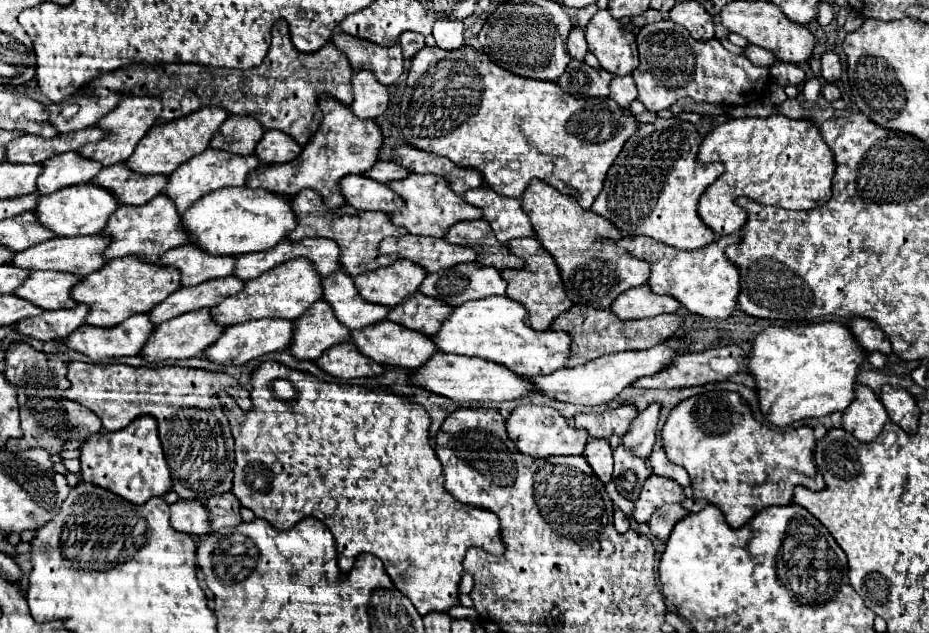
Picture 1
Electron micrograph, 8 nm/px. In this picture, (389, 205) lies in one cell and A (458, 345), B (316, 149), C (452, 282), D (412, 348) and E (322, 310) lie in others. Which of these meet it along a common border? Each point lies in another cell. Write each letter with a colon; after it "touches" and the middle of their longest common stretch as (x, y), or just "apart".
A: apart
B: touches (359, 174)
C: apart
D: apart
E: apart

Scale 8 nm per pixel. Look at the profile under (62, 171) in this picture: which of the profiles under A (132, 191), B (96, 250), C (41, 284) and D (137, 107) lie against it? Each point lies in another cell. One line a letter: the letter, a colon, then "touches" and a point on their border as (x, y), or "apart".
A: touches (96, 174)
B: apart
C: apart
D: touches (89, 160)

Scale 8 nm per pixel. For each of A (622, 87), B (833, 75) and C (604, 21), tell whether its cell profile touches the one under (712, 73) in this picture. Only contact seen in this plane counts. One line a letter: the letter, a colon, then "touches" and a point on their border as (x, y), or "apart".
A: touches (635, 84)
B: apart
C: touches (637, 54)

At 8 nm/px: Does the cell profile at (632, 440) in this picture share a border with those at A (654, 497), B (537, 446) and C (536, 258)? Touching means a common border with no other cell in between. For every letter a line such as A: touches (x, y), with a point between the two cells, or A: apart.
A: apart
B: apart
C: apart

